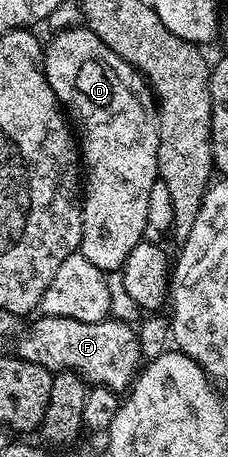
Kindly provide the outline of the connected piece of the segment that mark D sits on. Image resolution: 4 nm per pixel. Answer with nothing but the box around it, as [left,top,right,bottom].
[42,26,158,274]

